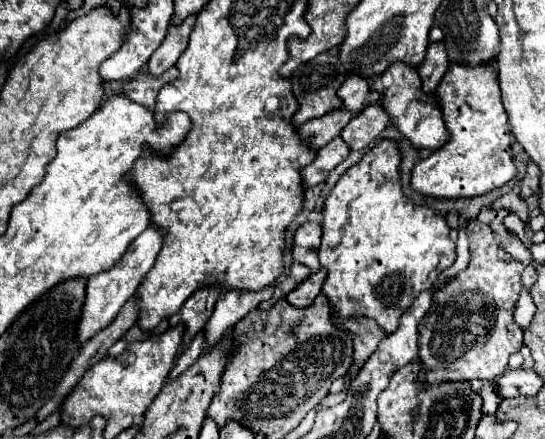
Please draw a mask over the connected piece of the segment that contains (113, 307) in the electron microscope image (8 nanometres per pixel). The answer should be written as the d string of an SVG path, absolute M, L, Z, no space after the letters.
M149 227L129 245L127 253L121 257L121 261L115 267L89 277L87 289L85 289L85 303L81 307L81 317L77 323L77 339L81 343L87 343L93 335L97 335L97 331L101 331L109 323L113 323L113 319L117 317L121 307L135 295L137 285L141 283L141 279L147 275L147 271L153 267L153 263L157 259L161 241L163 241L163 233L155 227Z

